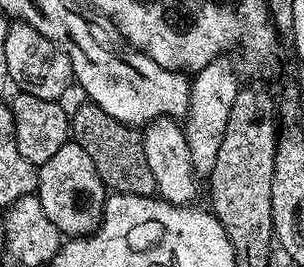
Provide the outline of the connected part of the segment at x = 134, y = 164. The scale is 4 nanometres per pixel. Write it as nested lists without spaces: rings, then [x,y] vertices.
[[[84,101],[78,108],[72,110],[69,118],[70,138],[89,153],[93,167],[107,189],[121,195],[156,194],[153,172],[149,169],[149,161],[145,161],[143,137],[136,128],[117,121],[117,117],[109,117],[105,109],[90,101]]]

